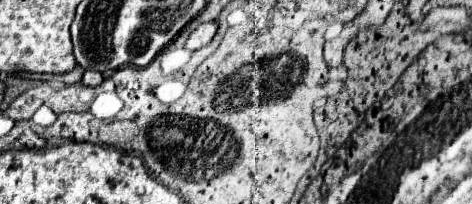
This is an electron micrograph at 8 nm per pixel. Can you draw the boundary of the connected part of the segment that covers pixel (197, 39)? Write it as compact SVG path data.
M204 22L204 24L200 24L200 26L190 34L190 38L188 38L188 42L186 42L186 48L190 48L190 50L200 50L200 48L208 46L208 44L212 42L216 30L218 30L218 24L216 24L216 22Z

